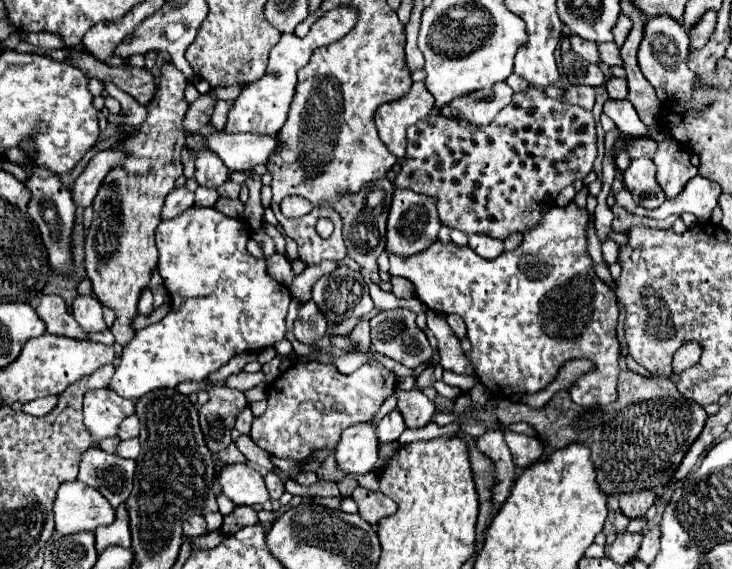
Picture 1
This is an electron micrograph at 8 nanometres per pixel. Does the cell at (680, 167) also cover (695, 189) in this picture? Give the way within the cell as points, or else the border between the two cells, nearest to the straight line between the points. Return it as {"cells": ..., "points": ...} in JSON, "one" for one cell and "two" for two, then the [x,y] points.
{"cells":"two","points":[[667,199],[676,199],[680,195],[680,192],[684,191],[684,186],[686,186],[686,184],[699,173]]}

